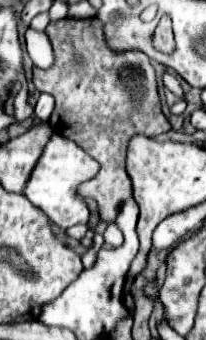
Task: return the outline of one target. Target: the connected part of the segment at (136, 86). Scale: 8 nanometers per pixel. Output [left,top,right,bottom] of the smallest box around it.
[33,18,171,218]

